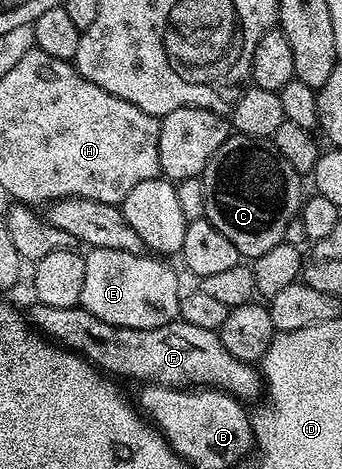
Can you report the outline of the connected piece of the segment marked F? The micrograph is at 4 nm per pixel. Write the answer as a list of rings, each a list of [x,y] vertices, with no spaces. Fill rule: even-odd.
[[[37,302],[36,307],[26,311],[26,318],[43,338],[59,345],[67,347],[69,351],[79,352],[88,362],[100,368],[109,376],[125,375],[128,379],[141,379],[144,385],[159,385],[162,387],[175,387],[177,389],[215,389],[225,391],[227,395],[233,395],[238,400],[261,398],[262,375],[253,364],[242,361],[222,345],[219,334],[210,328],[192,325],[183,321],[158,325],[154,329],[126,329],[118,325],[110,325],[94,313],[90,313],[82,306],[55,307]]]

